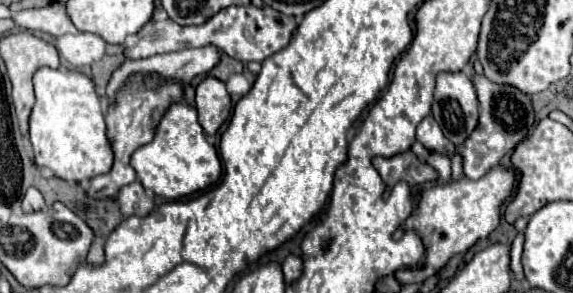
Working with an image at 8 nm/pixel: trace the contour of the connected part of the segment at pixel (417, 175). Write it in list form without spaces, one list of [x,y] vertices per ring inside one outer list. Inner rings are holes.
[[[404,151],[394,157],[374,157],[372,163],[386,183],[384,199],[398,181],[406,181],[408,185],[420,185],[438,179],[438,171],[430,163],[420,163],[420,159],[412,151]]]

